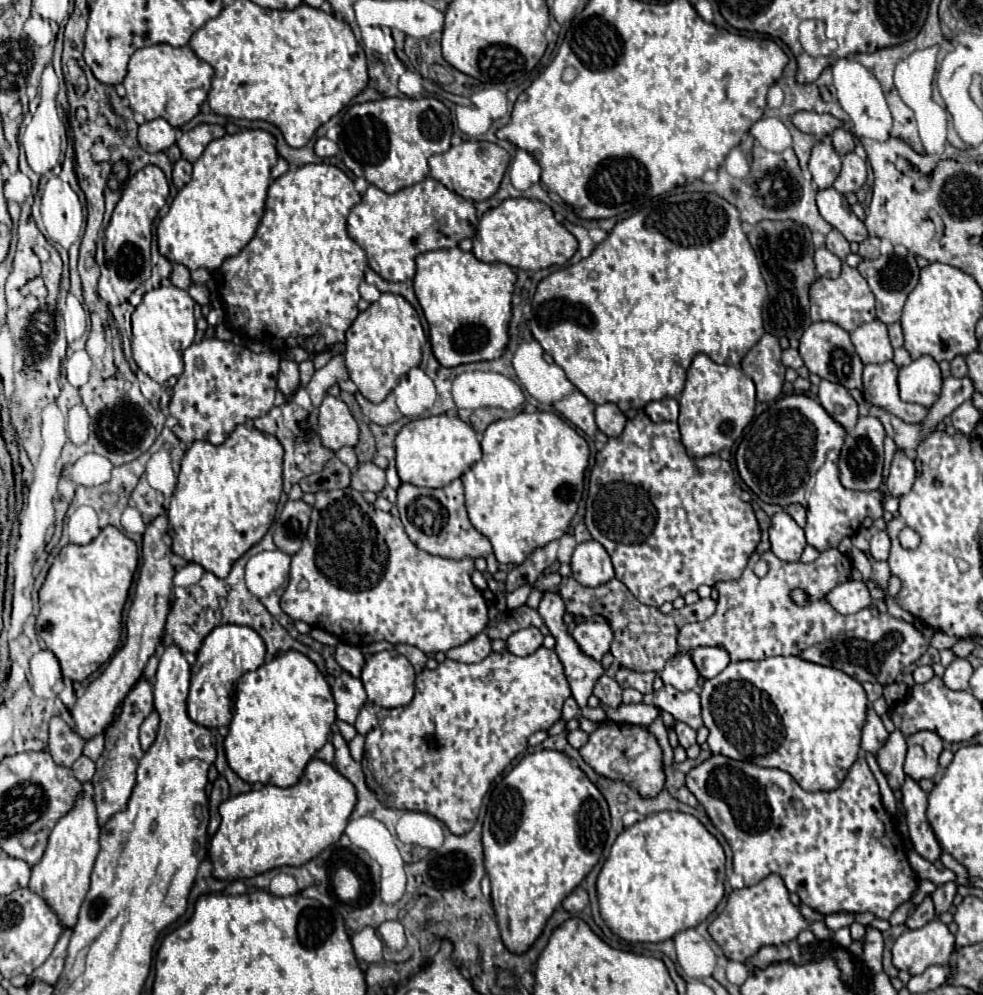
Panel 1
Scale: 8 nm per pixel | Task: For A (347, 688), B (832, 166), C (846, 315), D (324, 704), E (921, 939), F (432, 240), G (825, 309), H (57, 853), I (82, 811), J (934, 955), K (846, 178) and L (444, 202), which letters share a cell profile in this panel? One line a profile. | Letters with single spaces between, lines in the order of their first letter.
A
B
C G
D
E J
F L
H I
K

